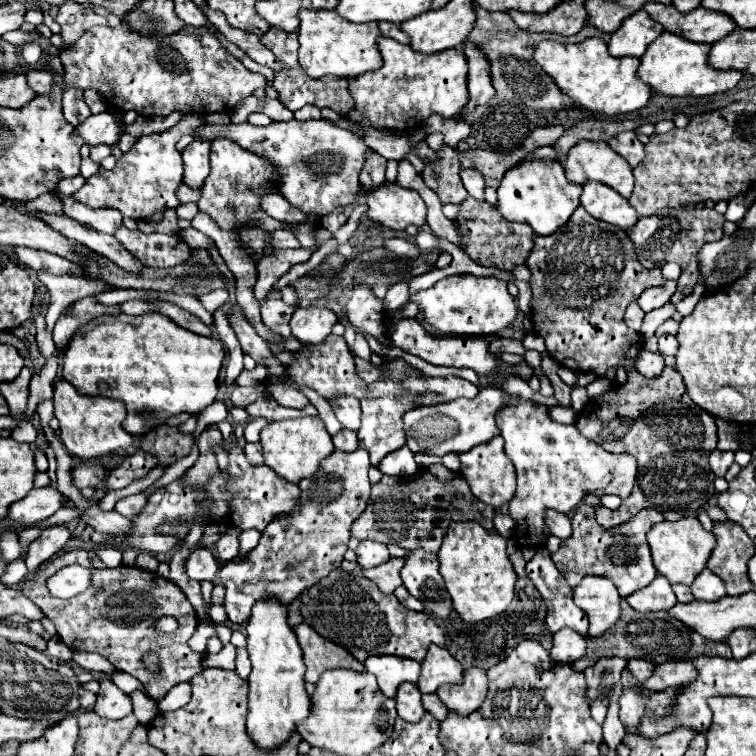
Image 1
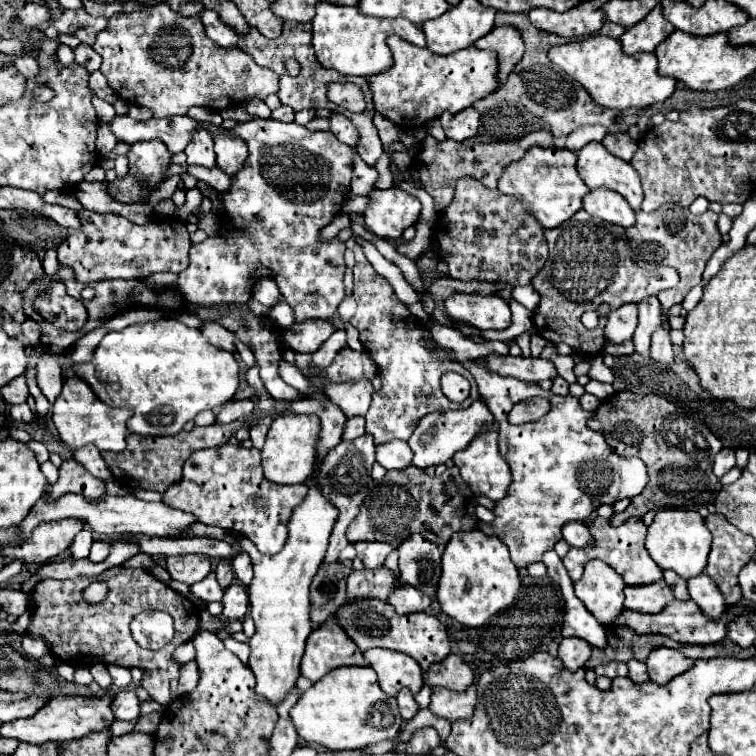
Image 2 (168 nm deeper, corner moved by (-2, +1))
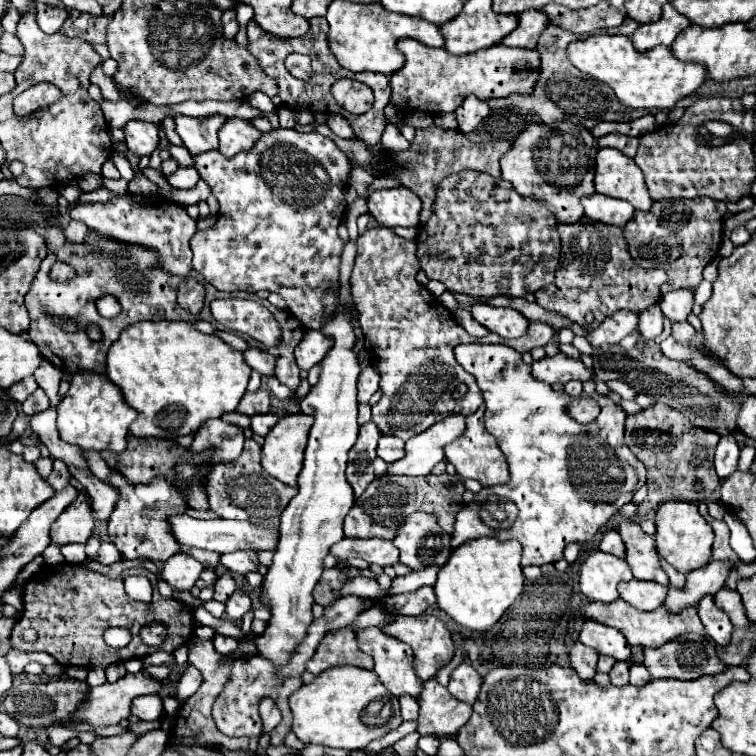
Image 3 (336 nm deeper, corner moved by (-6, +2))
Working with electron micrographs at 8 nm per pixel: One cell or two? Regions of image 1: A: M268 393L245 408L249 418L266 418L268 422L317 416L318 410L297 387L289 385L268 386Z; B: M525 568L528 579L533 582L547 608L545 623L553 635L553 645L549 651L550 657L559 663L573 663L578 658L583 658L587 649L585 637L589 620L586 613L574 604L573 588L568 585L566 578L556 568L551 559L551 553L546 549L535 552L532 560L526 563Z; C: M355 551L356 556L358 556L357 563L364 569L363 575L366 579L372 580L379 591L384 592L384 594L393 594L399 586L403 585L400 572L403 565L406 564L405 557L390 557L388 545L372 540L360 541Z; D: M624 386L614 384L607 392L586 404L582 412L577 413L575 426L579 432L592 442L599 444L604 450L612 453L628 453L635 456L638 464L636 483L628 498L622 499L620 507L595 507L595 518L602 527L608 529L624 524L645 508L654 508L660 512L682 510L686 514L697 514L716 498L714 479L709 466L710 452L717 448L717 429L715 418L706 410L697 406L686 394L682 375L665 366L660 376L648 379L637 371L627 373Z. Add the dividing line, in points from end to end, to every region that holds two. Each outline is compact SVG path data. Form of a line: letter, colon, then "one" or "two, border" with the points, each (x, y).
A: two, border (267, 393), (280, 405), (286, 407), (299, 408), (309, 403)
B: two, border (553, 635), (558, 629), (566, 626), (571, 627), (584, 637)
C: two, border (391, 557), (382, 563), (364, 569)
D: one

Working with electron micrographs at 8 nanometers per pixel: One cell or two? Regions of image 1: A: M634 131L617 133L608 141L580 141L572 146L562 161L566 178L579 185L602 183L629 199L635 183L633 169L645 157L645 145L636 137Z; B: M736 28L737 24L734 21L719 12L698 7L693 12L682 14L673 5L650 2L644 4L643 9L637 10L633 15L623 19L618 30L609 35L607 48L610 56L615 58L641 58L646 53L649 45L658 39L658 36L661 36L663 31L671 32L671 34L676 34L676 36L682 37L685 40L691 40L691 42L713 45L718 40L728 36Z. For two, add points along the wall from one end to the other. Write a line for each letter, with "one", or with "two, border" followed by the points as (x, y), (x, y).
A: two, border (607, 141), (619, 155), (633, 168)
B: two, border (643, 8), (654, 19), (664, 30)

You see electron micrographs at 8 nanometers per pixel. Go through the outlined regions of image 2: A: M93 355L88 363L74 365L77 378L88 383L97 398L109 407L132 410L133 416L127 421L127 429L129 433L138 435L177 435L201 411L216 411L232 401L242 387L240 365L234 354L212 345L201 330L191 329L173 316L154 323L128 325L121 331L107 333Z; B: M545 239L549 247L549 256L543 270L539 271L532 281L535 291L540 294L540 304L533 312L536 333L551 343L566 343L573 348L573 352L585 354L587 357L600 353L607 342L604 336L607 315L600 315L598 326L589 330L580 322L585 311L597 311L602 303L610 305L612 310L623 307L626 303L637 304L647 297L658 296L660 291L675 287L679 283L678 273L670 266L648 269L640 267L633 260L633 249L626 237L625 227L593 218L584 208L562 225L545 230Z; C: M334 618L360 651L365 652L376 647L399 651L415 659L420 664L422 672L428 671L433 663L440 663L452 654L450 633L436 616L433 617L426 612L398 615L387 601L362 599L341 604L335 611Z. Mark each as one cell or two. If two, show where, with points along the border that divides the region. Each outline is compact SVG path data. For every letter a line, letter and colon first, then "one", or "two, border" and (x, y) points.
A: one
B: one
C: one

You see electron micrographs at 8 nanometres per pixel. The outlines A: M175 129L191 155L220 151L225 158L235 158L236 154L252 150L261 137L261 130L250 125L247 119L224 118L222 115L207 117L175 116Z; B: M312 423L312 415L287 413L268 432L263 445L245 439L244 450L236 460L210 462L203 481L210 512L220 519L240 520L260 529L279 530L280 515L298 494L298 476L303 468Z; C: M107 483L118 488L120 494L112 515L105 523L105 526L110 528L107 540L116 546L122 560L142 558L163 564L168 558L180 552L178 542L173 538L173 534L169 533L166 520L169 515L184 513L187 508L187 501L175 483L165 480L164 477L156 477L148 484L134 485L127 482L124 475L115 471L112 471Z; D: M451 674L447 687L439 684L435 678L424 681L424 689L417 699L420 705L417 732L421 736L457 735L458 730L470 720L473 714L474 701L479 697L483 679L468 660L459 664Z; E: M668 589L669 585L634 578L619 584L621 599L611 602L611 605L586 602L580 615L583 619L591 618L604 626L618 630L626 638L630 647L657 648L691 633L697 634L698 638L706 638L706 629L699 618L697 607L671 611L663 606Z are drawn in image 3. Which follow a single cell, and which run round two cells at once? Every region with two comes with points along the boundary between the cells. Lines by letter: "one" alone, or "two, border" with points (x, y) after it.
A: two, border (226, 118), (218, 131), (219, 150)
B: two, border (262, 445), (260, 455), (262, 467), (277, 479), (296, 488)
C: one
D: two, border (447, 687), (447, 690), (455, 697), (472, 705)
E: two, border (621, 599), (624, 599), (637, 609), (643, 610), (654, 609), (662, 605)

